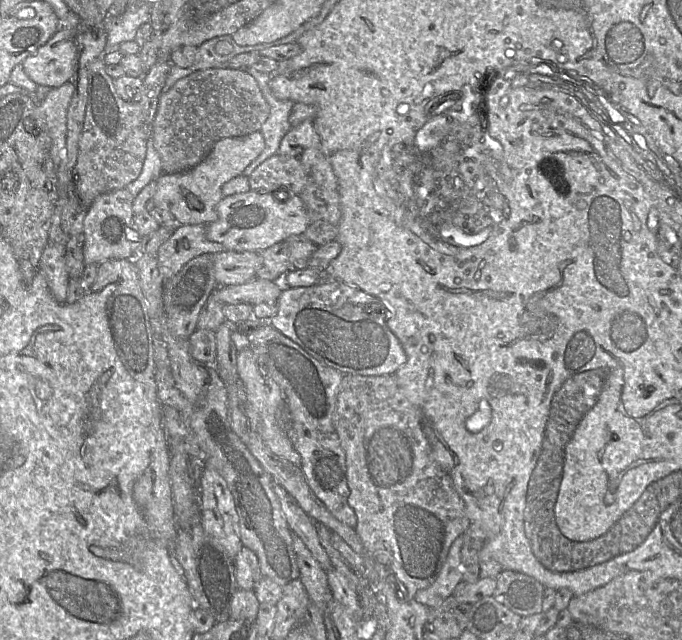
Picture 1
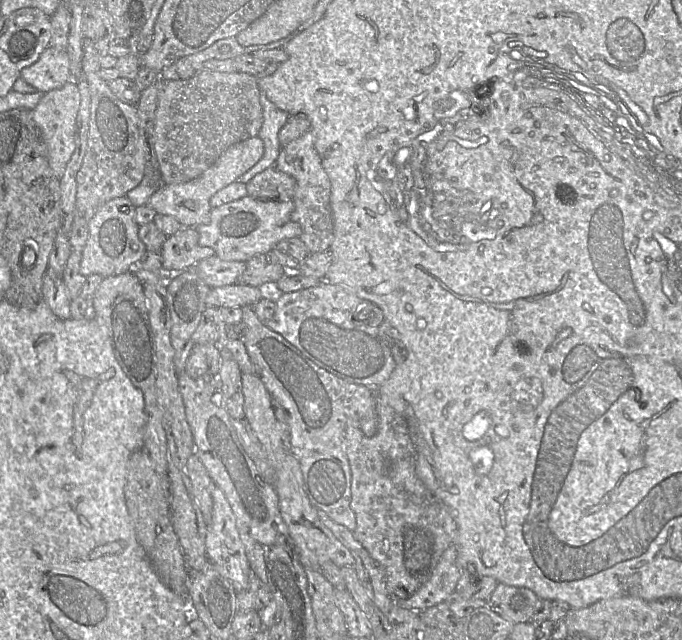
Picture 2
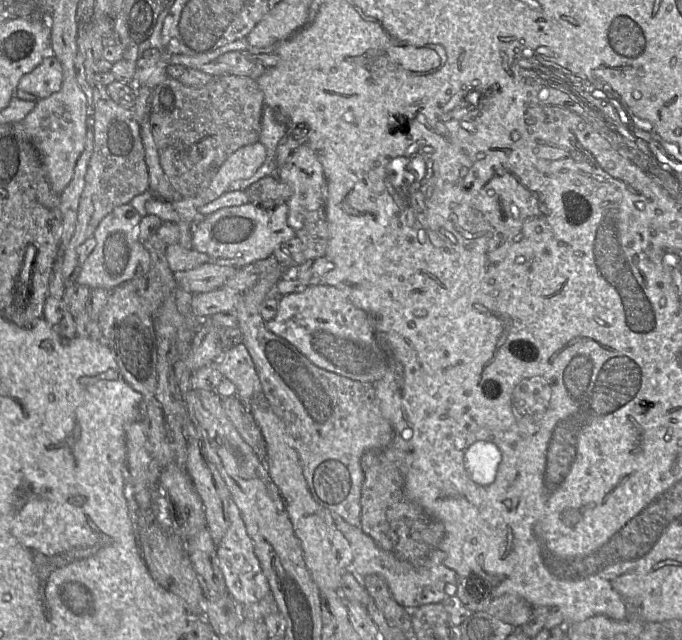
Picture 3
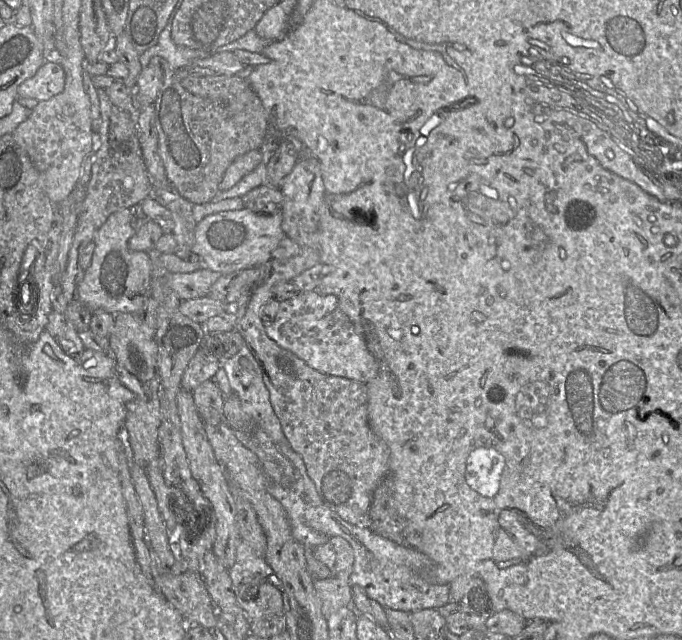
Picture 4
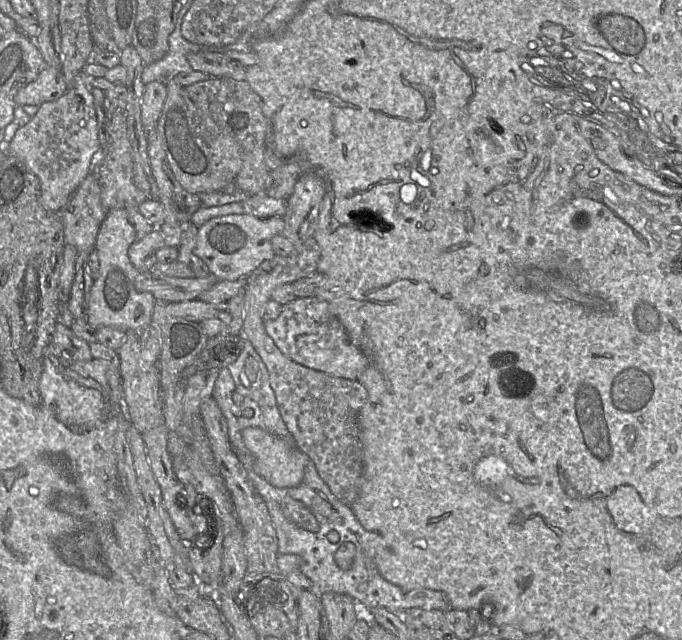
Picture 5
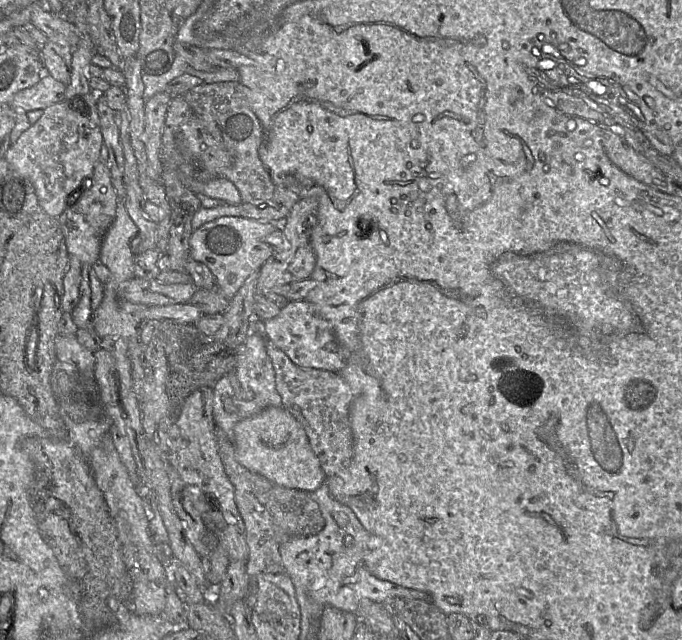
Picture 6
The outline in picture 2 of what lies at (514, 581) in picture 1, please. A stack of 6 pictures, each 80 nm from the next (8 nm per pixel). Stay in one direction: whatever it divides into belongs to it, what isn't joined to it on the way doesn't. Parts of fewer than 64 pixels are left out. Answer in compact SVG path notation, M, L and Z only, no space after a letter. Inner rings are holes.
M498 583L488 605L504 619L518 624L531 621L539 600L528 588Z

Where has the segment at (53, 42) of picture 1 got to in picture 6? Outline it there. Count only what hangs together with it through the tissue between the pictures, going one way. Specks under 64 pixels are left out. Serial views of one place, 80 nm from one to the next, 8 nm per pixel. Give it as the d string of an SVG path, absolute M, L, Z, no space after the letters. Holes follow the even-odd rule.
M43 73L34 86L16 93L11 101L14 110L25 112L44 110L47 107L65 100L66 85L54 79L48 73Z

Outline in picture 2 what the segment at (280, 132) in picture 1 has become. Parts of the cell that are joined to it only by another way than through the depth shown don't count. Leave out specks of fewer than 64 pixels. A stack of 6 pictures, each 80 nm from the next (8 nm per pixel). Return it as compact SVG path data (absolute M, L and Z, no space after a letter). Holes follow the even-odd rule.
M260 89L260 102L263 109L263 123L258 136L264 143L262 158L237 181L247 184L256 174L275 166L281 145L279 132L288 121L290 115L273 104Z

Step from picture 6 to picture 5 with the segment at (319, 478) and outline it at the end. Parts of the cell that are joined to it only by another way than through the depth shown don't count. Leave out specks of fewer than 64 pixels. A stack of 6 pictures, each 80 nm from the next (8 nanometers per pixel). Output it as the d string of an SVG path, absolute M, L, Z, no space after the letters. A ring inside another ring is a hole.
M248 427L242 431L245 447L254 457L249 472L255 473L277 488L299 486L304 478L305 467L310 457L302 452L292 441L279 438L265 430Z

